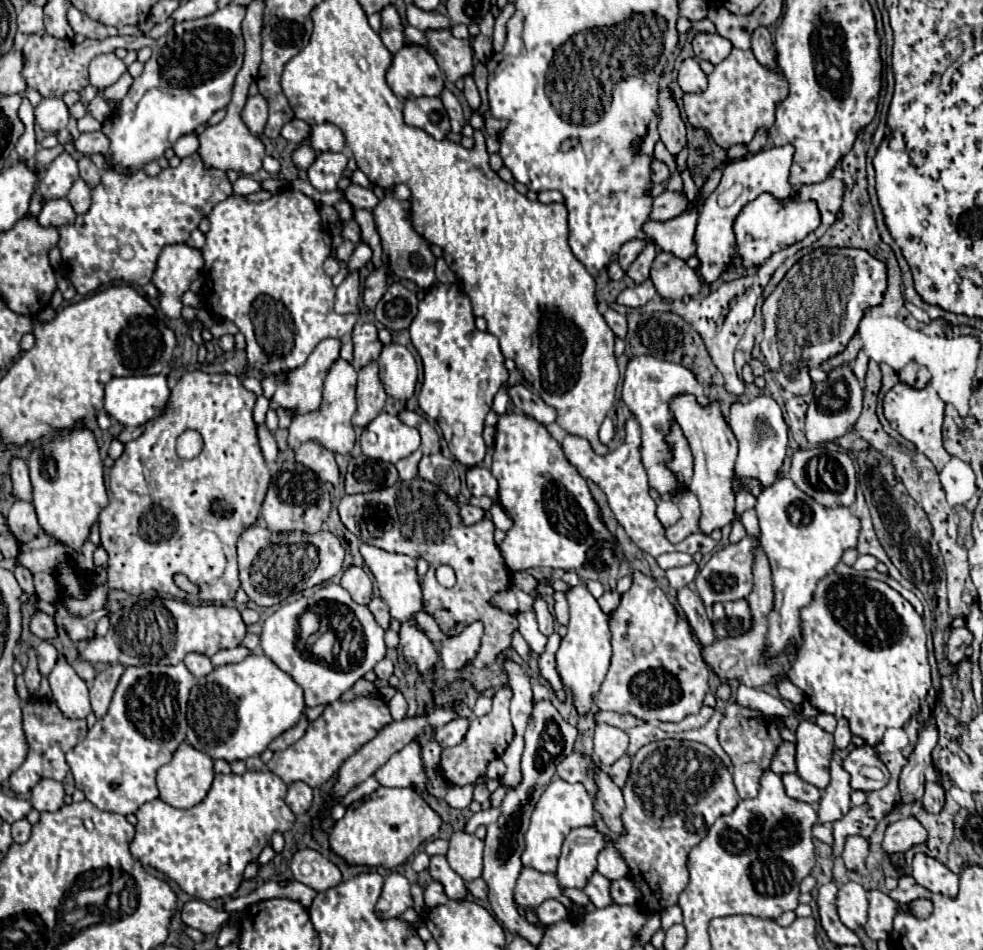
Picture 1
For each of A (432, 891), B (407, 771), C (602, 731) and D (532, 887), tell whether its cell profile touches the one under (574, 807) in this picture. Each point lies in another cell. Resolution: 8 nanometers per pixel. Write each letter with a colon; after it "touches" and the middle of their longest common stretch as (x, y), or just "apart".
A: apart
B: apart
C: apart
D: touches (538, 869)

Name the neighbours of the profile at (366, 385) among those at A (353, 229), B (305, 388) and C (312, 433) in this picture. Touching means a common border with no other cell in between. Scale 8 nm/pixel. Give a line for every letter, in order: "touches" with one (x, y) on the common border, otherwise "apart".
A: apart
B: apart
C: touches (355, 399)

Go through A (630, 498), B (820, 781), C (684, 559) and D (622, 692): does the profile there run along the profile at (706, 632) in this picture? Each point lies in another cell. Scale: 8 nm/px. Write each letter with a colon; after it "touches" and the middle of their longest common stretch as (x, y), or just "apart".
A: apart
B: apart
C: apart
D: touches (689, 625)

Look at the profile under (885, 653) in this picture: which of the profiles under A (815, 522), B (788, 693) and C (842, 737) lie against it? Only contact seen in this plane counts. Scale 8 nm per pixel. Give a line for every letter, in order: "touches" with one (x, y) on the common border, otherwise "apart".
A: touches (807, 606)
B: touches (797, 687)
C: touches (848, 723)

